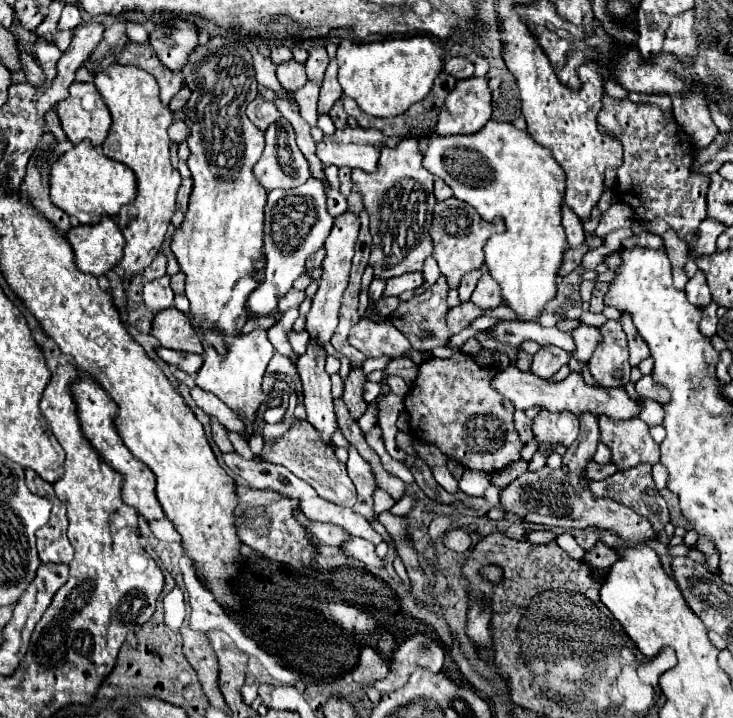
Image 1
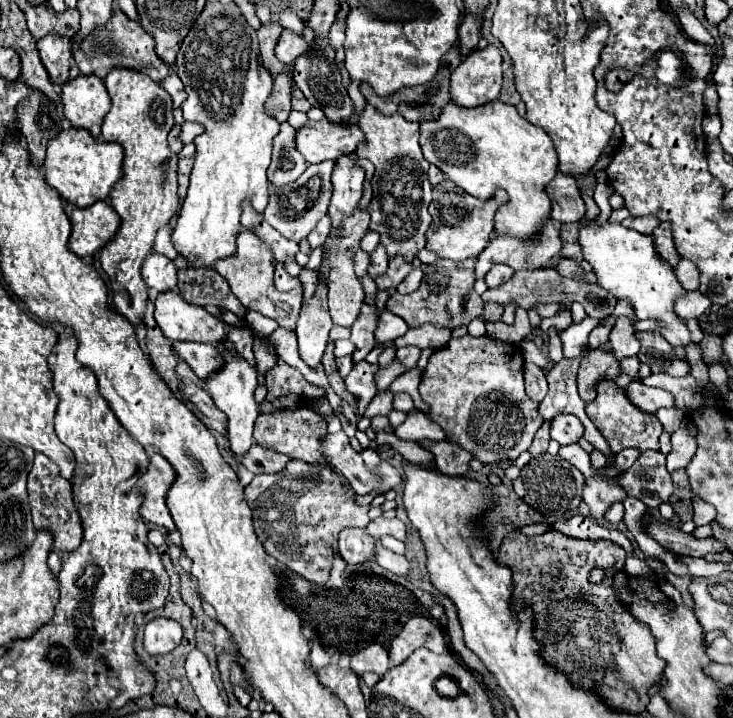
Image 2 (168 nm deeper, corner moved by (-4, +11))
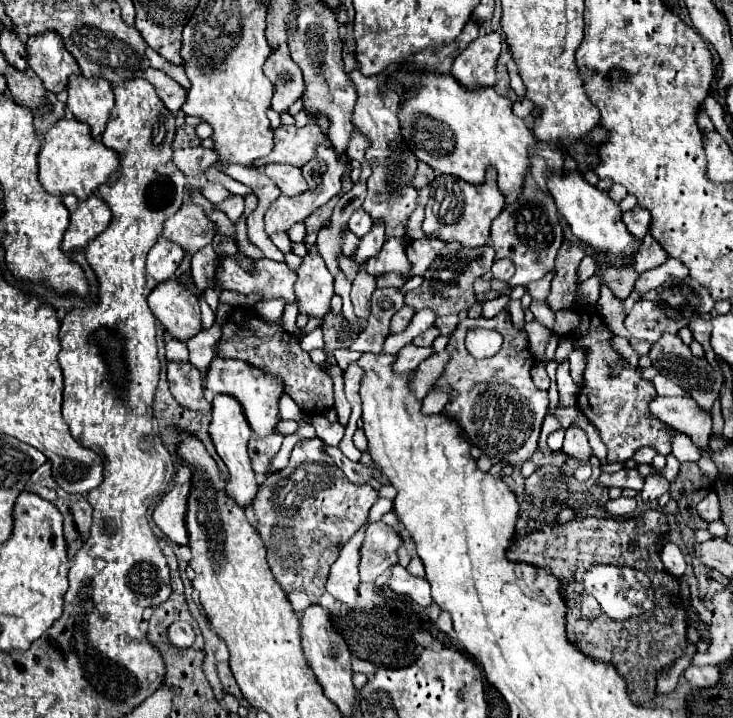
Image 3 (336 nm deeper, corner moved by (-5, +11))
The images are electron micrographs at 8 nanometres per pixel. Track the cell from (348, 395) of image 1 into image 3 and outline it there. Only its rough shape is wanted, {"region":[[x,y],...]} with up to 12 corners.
{"region":[[359,265],[351,287],[355,315],[369,315],[369,297],[375,289],[375,277]]}

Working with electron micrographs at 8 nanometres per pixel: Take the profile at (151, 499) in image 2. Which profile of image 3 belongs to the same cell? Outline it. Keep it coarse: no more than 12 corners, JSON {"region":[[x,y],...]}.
{"region":[[181,465],[153,521],[177,545],[185,529],[191,469]]}

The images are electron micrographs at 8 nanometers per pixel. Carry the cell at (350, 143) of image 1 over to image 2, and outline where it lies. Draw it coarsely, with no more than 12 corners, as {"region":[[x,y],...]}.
{"region":[[322,119],[296,133],[308,163],[336,161],[364,143],[356,121]]}

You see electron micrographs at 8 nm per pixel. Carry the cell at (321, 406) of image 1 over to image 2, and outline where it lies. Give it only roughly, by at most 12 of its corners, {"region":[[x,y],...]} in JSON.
{"region":[[324,281],[302,305],[296,327],[300,357],[322,363],[332,327]]}

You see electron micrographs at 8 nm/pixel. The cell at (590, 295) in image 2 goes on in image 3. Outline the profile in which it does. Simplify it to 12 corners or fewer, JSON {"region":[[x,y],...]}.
{"region":[[633,267],[603,269],[607,283],[617,299],[625,301],[639,275]]}

